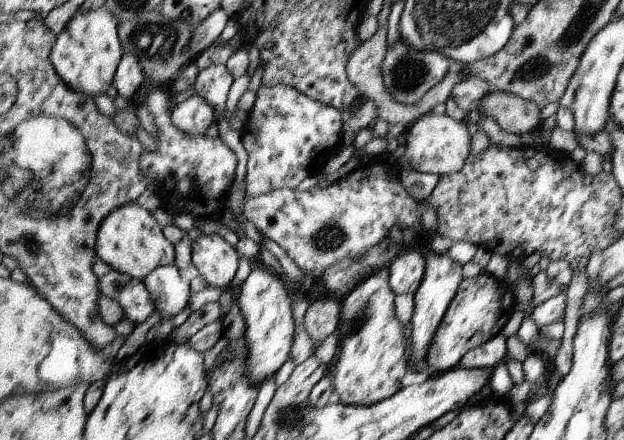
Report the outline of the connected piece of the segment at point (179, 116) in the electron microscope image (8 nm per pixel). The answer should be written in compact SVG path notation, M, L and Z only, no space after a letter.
M195 93L172 108L171 119L184 133L201 136L205 135L207 129L215 123L215 108Z

